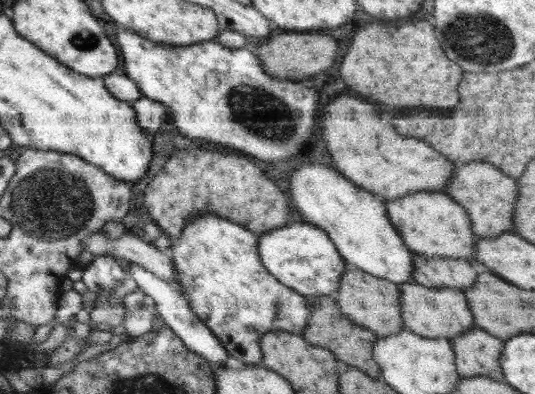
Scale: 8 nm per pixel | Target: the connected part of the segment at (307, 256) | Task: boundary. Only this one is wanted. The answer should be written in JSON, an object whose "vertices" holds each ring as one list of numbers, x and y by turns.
{"vertices":[[291,224,275,228,258,237,258,251,263,268,281,284,306,298,333,296,338,292,347,264,326,232,312,224]]}

